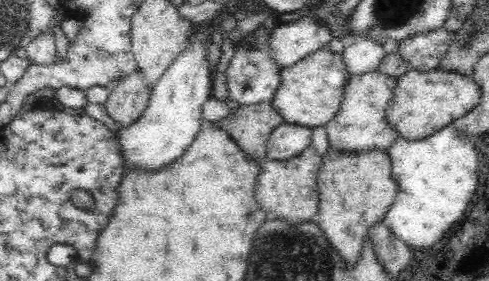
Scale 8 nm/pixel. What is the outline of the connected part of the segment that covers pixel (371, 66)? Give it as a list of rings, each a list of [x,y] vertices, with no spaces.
[[[362,37],[353,38],[347,42],[340,55],[349,76],[376,71],[376,67],[385,57],[384,46],[376,44],[374,40]]]

